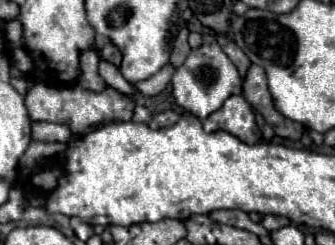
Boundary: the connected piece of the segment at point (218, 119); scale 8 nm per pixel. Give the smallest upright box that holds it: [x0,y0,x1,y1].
[204,96,260,144]

